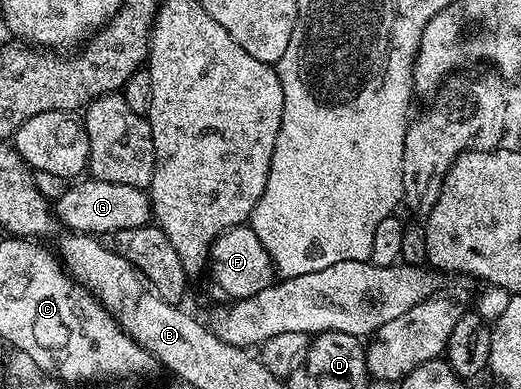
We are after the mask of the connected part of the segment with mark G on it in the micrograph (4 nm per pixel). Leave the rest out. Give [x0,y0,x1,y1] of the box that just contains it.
[52,178,151,237]

